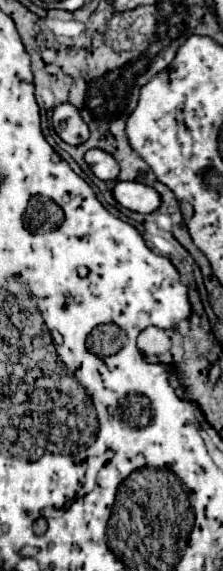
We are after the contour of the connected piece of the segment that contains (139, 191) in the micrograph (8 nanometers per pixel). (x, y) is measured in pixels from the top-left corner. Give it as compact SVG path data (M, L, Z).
M117 182L113 196L121 206L139 214L151 214L161 206L161 196L157 190L139 182Z

